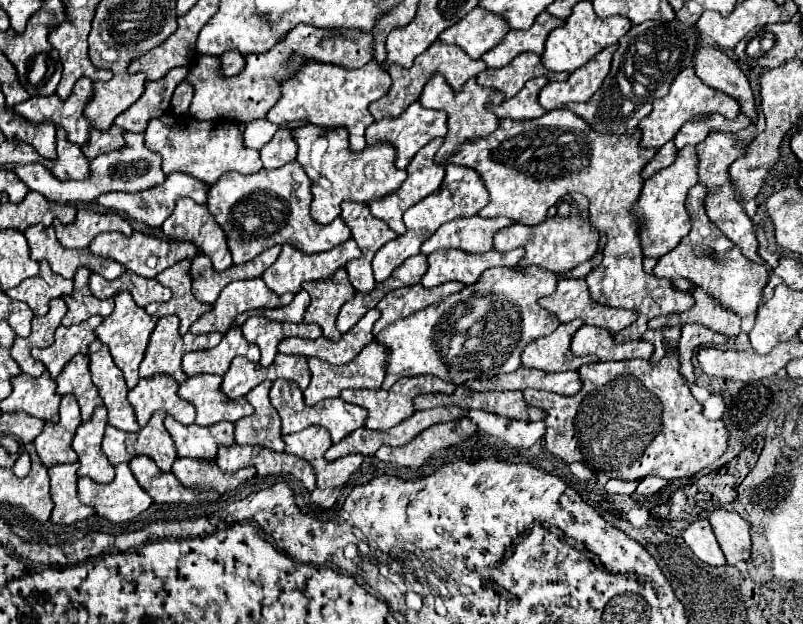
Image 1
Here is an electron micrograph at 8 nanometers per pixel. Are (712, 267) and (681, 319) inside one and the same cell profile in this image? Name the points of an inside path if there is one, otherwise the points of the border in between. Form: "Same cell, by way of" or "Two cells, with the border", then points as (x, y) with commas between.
Two cells, with the border (694, 288), (703, 289), (704, 293), (713, 297), (714, 301), (717, 301), (724, 309), (737, 313), (741, 319)

